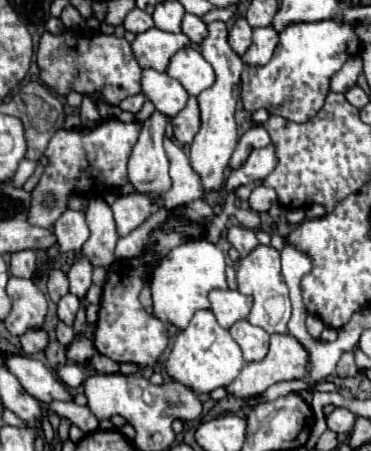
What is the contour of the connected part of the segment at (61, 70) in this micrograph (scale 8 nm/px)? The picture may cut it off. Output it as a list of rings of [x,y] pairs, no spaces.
[[[45,32],[37,50],[37,64],[41,68],[41,80],[53,88],[57,94],[67,94],[69,90],[77,90],[81,94],[101,92],[105,100],[113,106],[131,94],[141,92],[141,68],[131,52],[131,46],[125,38],[117,38],[113,34],[49,34]]]

